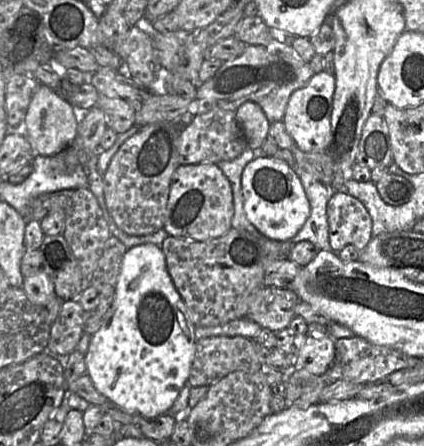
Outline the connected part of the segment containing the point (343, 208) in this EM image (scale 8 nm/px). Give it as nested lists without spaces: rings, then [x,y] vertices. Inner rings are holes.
[[[345,191],[332,192],[327,203],[331,250],[338,253],[346,245],[362,250],[372,238],[372,219],[360,200]]]

